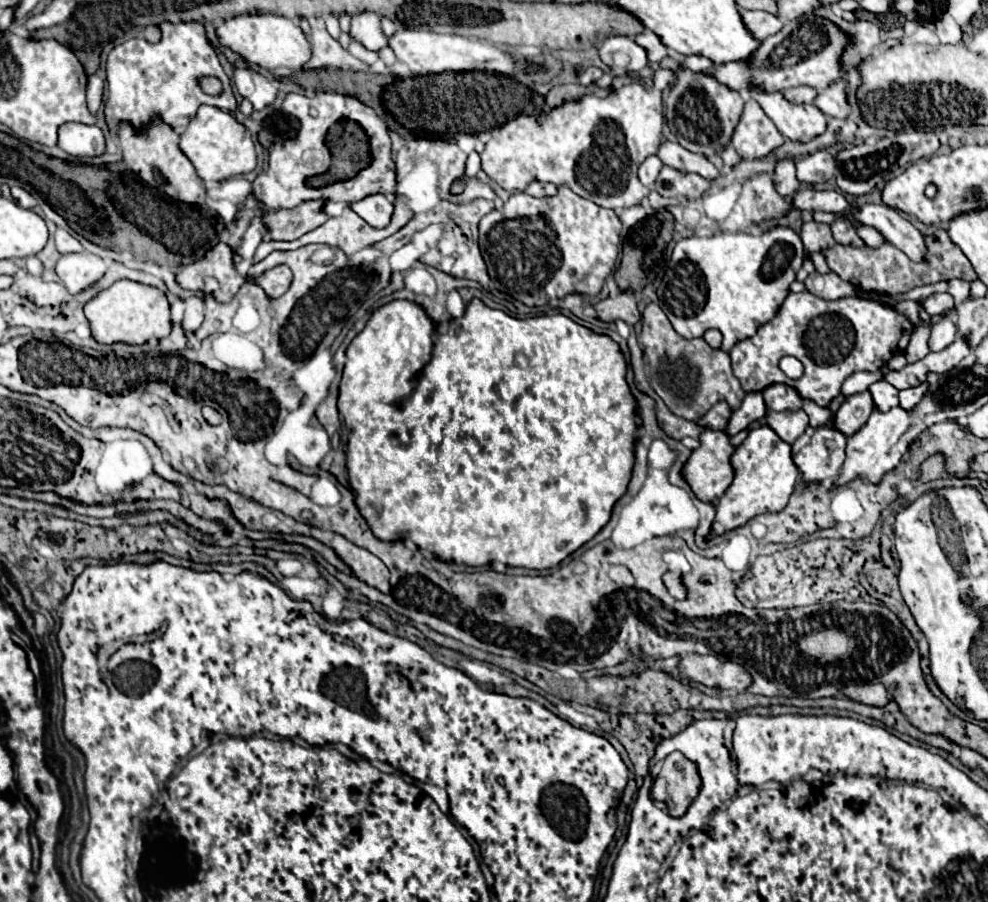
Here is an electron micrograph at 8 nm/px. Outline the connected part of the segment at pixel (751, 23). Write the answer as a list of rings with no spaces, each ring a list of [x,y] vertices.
[[[742,11],[744,15],[744,23],[748,23],[748,31],[752,31],[752,35],[756,35],[756,39],[766,39],[774,33],[778,33],[782,29],[782,21],[766,11]]]

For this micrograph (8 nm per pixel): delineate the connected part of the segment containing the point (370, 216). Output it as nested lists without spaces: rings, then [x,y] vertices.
[[[370,195],[368,199],[354,203],[352,209],[372,227],[386,227],[392,215],[392,203],[386,195]]]

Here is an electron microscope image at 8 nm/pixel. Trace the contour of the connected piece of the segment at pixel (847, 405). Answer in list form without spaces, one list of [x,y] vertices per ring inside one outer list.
[[[870,391],[848,395],[840,405],[840,409],[836,411],[836,429],[844,431],[844,435],[856,433],[866,423],[872,409],[874,409],[874,401]]]

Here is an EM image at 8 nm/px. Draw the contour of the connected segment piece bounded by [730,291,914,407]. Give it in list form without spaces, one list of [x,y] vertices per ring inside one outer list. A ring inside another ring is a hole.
[[[810,291],[790,293],[776,317],[758,327],[754,337],[742,339],[730,351],[732,371],[740,379],[744,391],[762,391],[772,383],[792,385],[800,397],[812,399],[826,407],[838,397],[844,379],[856,371],[878,371],[894,355],[904,353],[914,325],[892,305],[866,297],[842,297],[826,301]],[[784,355],[794,355],[804,363],[804,375],[794,381],[784,375],[778,361]]]

